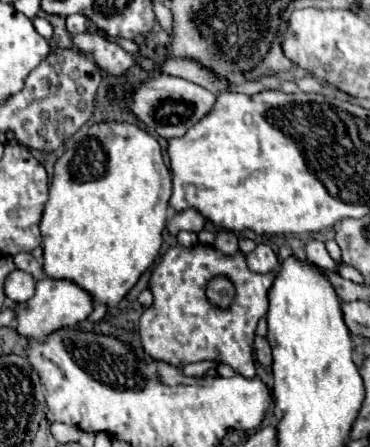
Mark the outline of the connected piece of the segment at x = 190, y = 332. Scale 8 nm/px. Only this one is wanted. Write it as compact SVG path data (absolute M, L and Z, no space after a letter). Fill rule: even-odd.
M172 246L162 256L148 282L148 288L154 294L154 304L140 318L140 342L146 356L172 366L212 360L218 364L228 364L240 376L252 378L256 374L256 366L250 354L252 342L256 338L258 320L268 312L266 294L272 286L272 280L274 272L250 272L242 254L224 258L224 254L220 254L212 246ZM218 276L228 278L236 286L236 300L228 310L214 306L206 296L208 282Z

